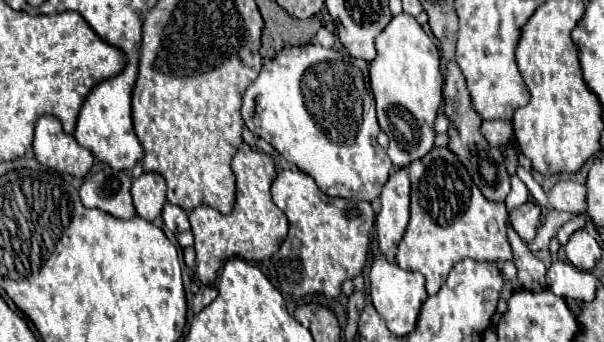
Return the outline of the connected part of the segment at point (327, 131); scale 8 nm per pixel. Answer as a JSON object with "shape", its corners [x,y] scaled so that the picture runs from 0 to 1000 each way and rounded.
{"shape":[[[526,129],[470,135],[450,175],[437,181],[430,222],[404,269],[401,345],[421,398],[437,404],[480,480],[490,480],[500,503],[517,515],[526,550],[543,573],[616,591],[629,573],[649,497],[639,439],[623,415],[632,380],[616,316],[609,234],[586,175],[563,146]]]}

